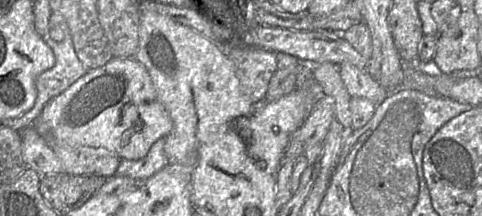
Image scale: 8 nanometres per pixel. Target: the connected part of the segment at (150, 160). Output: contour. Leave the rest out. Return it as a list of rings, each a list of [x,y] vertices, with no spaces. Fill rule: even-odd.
[[[165,137],[158,139],[140,159],[121,159],[115,175],[135,179],[151,177],[168,164],[165,142]]]

